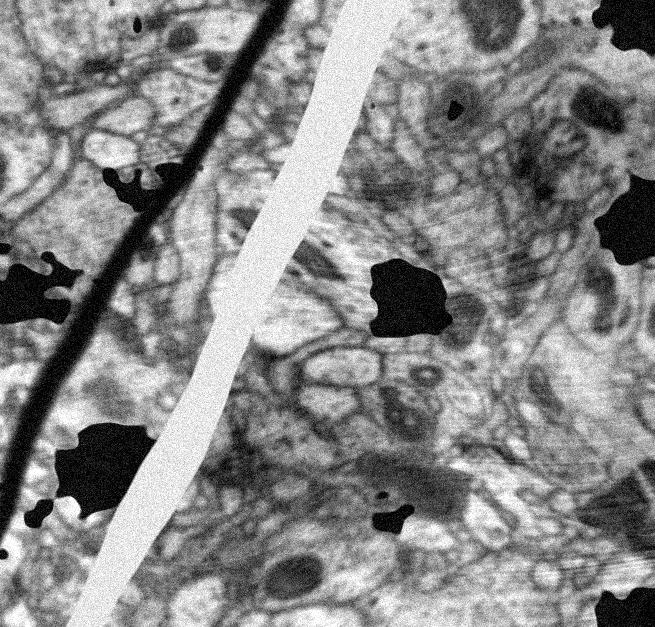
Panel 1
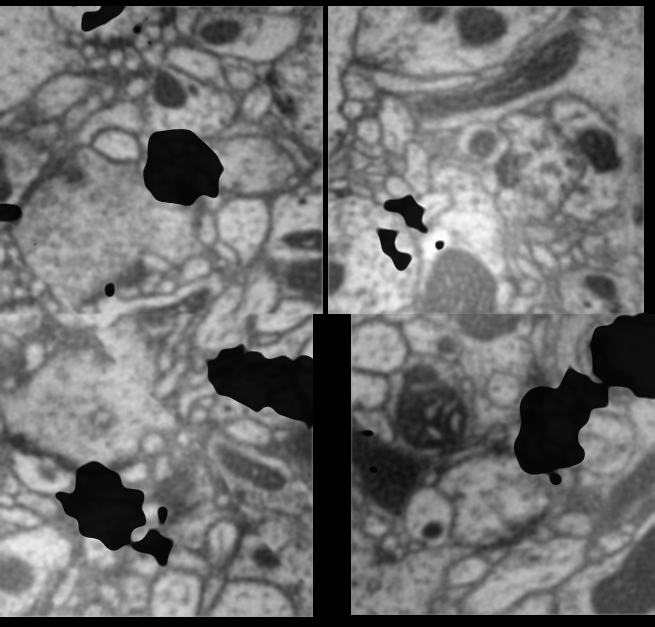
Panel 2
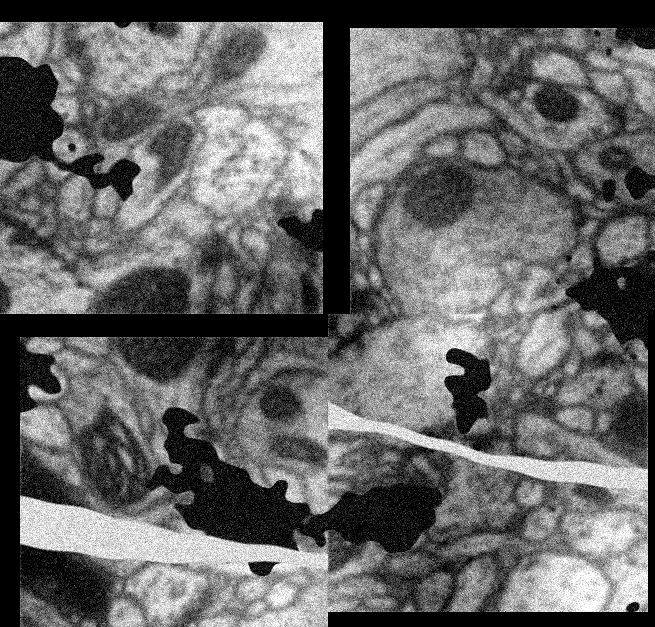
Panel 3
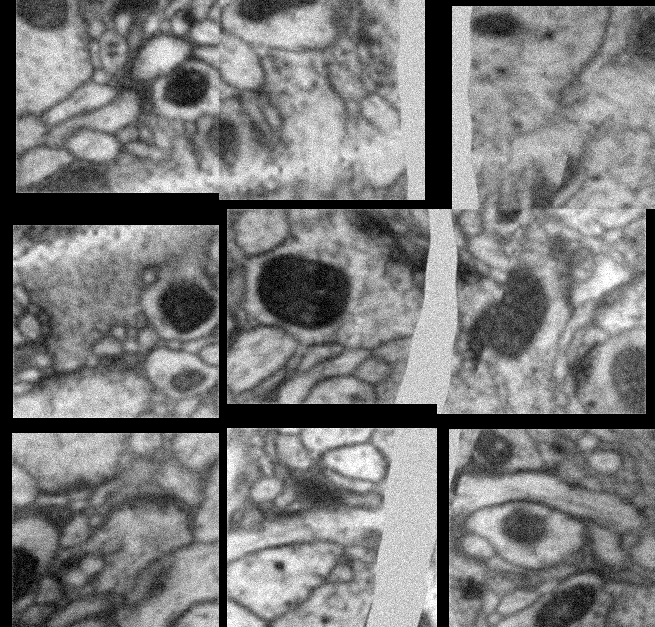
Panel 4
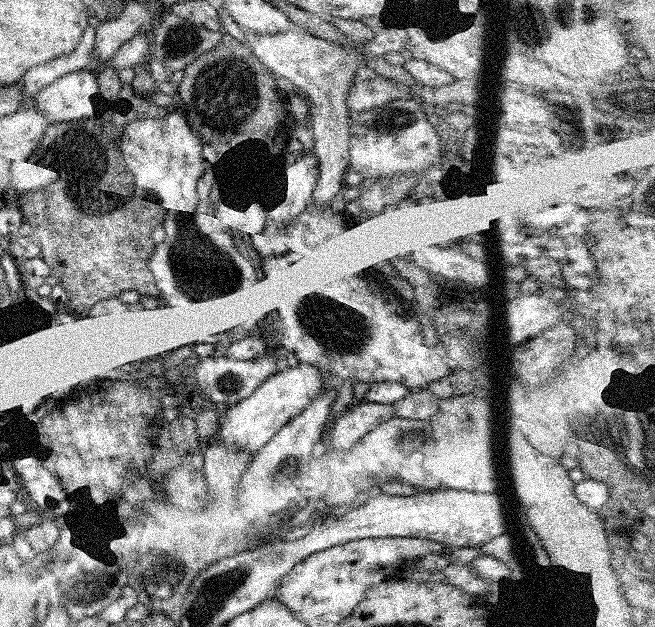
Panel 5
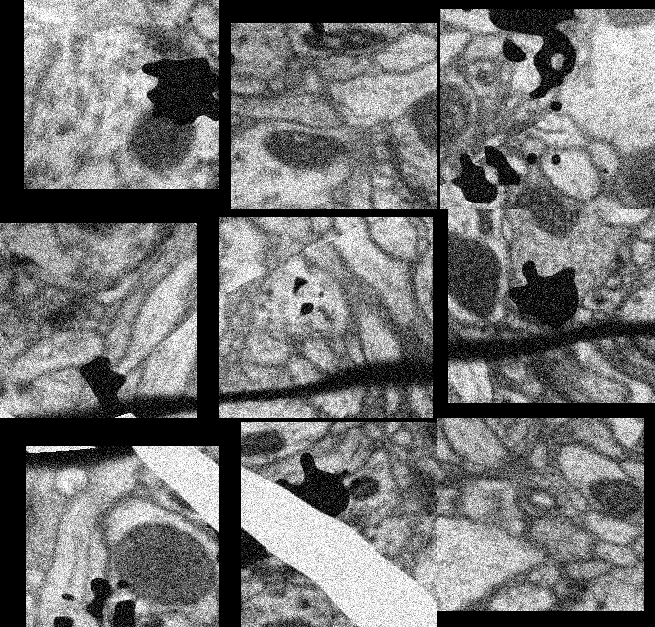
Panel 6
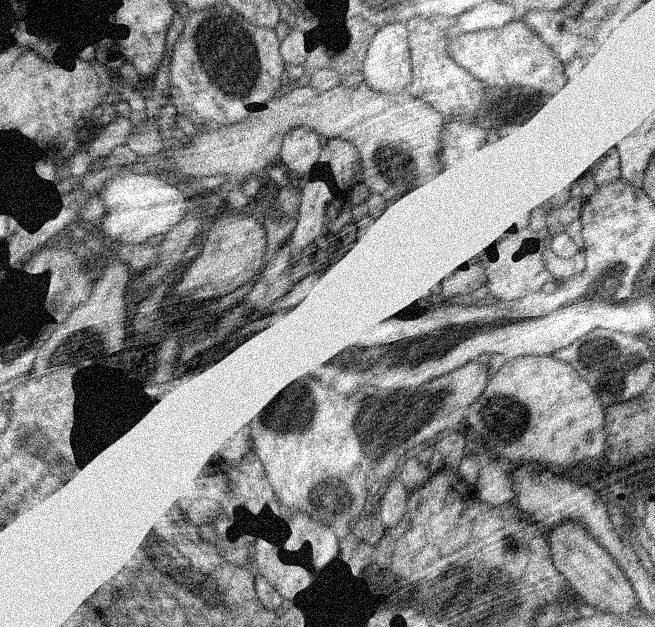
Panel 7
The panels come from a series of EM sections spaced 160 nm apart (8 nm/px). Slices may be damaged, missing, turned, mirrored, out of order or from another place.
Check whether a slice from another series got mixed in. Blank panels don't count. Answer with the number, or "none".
7

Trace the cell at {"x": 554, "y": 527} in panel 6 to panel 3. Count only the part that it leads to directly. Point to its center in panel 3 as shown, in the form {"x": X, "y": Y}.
{"x": 434, "y": 589}

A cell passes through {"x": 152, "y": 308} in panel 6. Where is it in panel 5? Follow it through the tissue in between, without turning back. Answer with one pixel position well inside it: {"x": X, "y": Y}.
{"x": 442, "y": 261}

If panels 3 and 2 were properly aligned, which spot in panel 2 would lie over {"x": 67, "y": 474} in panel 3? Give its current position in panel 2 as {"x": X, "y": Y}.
{"x": 384, "y": 430}

